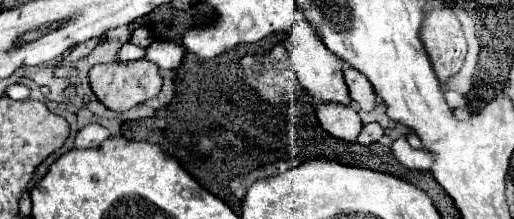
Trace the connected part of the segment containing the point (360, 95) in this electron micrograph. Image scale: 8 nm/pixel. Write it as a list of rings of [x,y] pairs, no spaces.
[[[346,68],[344,70],[344,80],[346,80],[346,86],[350,90],[350,98],[356,102],[356,106],[364,112],[370,112],[376,108],[376,92],[370,84],[370,80],[354,70],[354,68]]]

